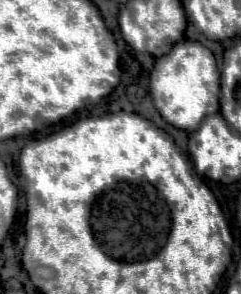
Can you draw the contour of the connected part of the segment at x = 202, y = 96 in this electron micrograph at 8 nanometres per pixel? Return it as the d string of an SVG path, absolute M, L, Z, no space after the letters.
M182 40L174 44L174 48L154 64L154 70L150 74L150 94L154 106L166 122L186 132L198 130L200 122L220 108L220 72L216 68L214 54L200 42Z

